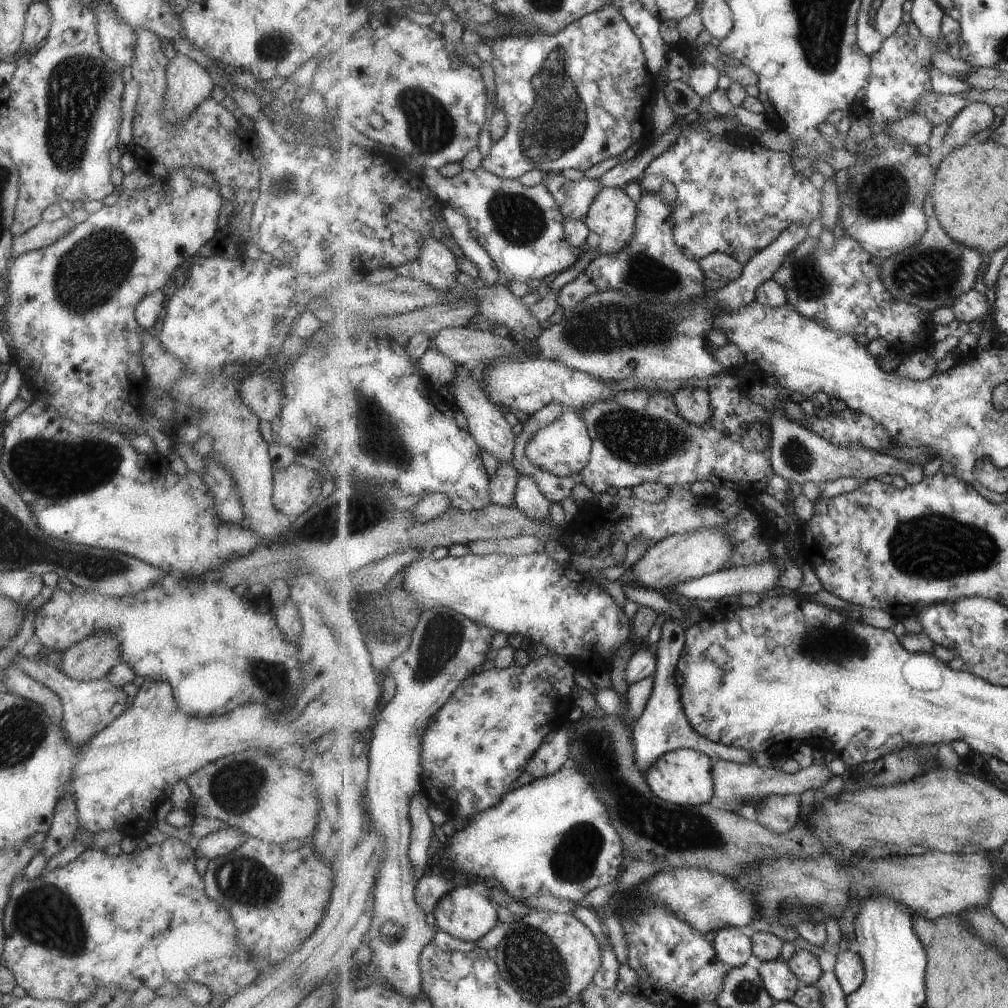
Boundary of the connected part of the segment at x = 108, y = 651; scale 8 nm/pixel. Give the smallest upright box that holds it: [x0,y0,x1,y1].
[57,633,119,681]

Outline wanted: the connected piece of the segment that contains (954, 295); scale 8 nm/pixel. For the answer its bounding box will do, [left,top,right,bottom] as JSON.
[882,194,985,312]

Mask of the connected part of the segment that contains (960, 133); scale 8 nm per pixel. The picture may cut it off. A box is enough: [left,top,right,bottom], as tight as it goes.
[944,103,995,151]

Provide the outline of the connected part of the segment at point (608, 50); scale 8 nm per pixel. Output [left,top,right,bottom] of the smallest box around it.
[480,3,659,179]

